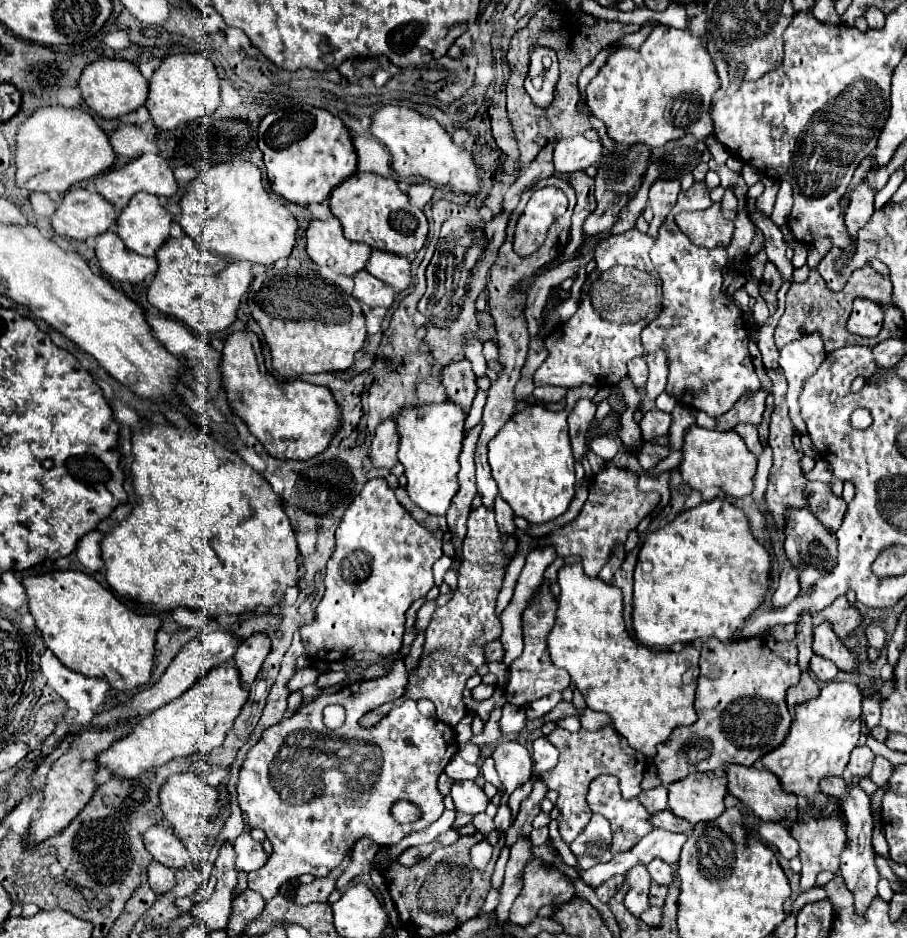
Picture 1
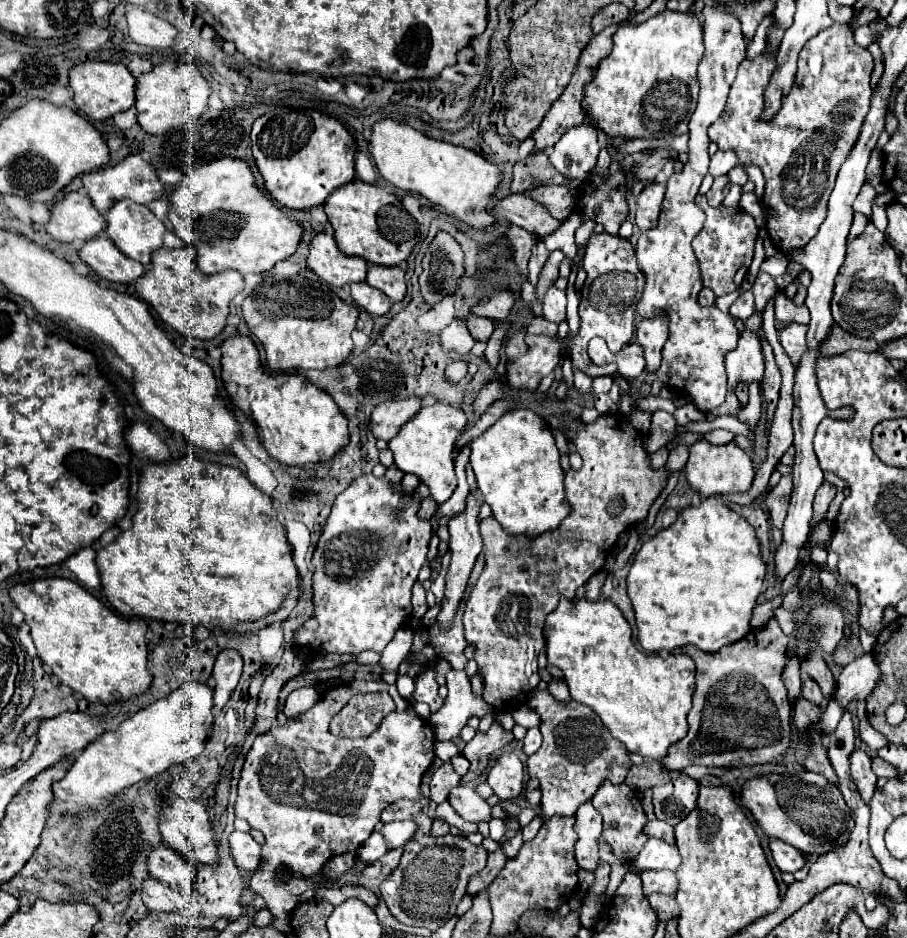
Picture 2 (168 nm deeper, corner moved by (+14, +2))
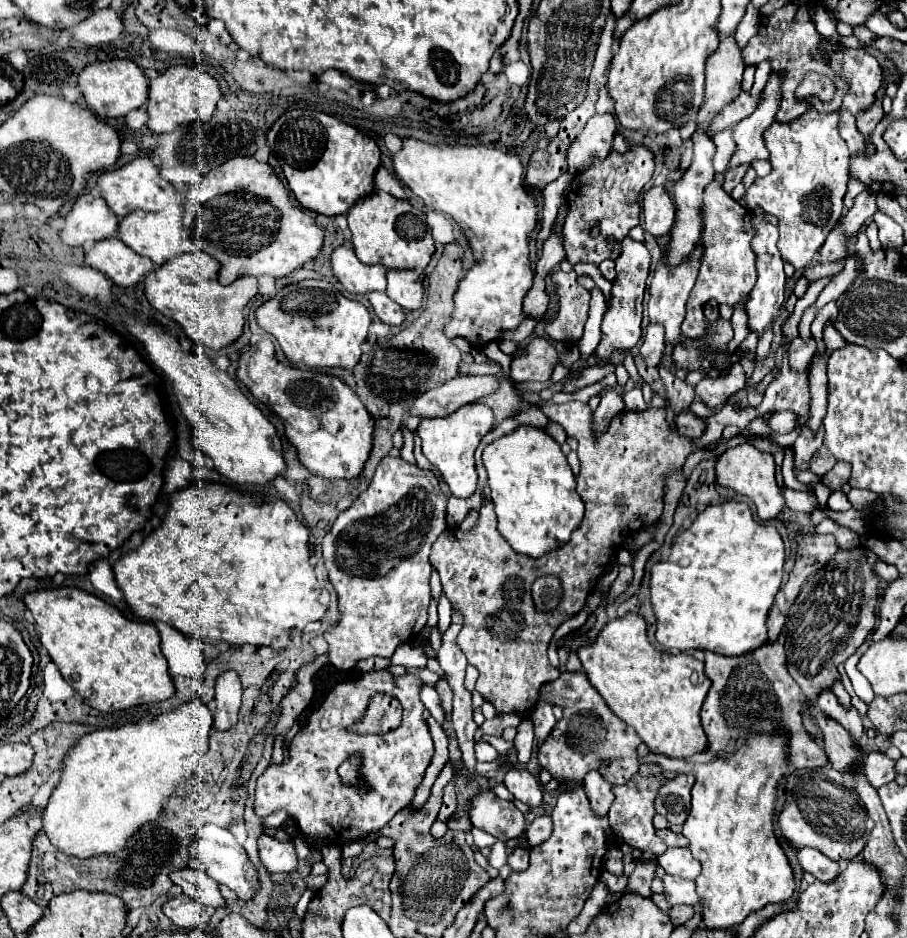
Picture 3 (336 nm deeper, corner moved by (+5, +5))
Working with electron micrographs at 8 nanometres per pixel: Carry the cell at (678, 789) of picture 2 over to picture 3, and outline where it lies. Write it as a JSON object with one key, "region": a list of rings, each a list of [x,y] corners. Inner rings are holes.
{"region":[[[678,775],[664,783],[658,791],[656,811],[670,823],[682,825],[690,813],[690,789],[694,785],[692,775]]]}

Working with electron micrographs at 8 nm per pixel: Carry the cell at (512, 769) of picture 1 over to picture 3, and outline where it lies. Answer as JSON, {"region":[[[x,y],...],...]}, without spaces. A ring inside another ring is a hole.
{"region":[[[514,767],[504,775],[504,785],[506,789],[520,799],[522,803],[530,807],[538,807],[542,803],[542,787],[538,779],[526,769],[526,767]]]}

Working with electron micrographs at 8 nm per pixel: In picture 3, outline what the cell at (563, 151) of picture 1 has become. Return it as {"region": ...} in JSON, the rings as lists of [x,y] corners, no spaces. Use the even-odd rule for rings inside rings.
{"region":[[[612,113],[594,115],[586,123],[582,133],[568,147],[566,161],[570,175],[576,177],[584,169],[588,169],[596,159],[606,159],[616,131],[618,131],[618,123]]]}

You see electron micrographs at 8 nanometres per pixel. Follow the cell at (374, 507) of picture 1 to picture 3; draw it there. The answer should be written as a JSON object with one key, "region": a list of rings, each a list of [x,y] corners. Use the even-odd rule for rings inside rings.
{"region":[[[384,457],[364,493],[344,509],[322,541],[324,565],[338,593],[340,621],[324,633],[330,663],[336,669],[352,669],[358,659],[392,657],[394,649],[426,627],[430,603],[430,547],[446,529],[446,497],[434,471],[406,463],[402,457]],[[410,543],[420,543],[420,551],[410,551]]]}

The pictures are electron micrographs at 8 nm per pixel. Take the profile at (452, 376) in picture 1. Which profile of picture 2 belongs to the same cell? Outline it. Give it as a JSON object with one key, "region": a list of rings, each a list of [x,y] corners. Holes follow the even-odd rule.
{"region":[[[455,358],[455,360],[451,360],[449,366],[447,366],[447,378],[449,378],[453,384],[461,382],[467,373],[468,362],[465,362],[463,358]]]}

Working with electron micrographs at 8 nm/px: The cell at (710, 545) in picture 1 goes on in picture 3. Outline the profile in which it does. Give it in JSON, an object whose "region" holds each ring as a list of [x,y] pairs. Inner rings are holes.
{"region":[[[724,501],[718,505],[708,505],[702,513],[696,515],[692,525],[681,531],[675,538],[669,559],[658,561],[650,569],[650,601],[652,609],[656,615],[656,643],[662,649],[678,649],[678,651],[688,651],[688,649],[706,649],[714,651],[718,655],[742,655],[748,653],[750,649],[756,649],[766,641],[766,615],[774,603],[774,597],[780,589],[782,583],[782,565],[784,565],[784,543],[780,533],[776,531],[774,525],[760,525],[752,519],[752,511],[748,509],[746,503],[738,501]]]}

